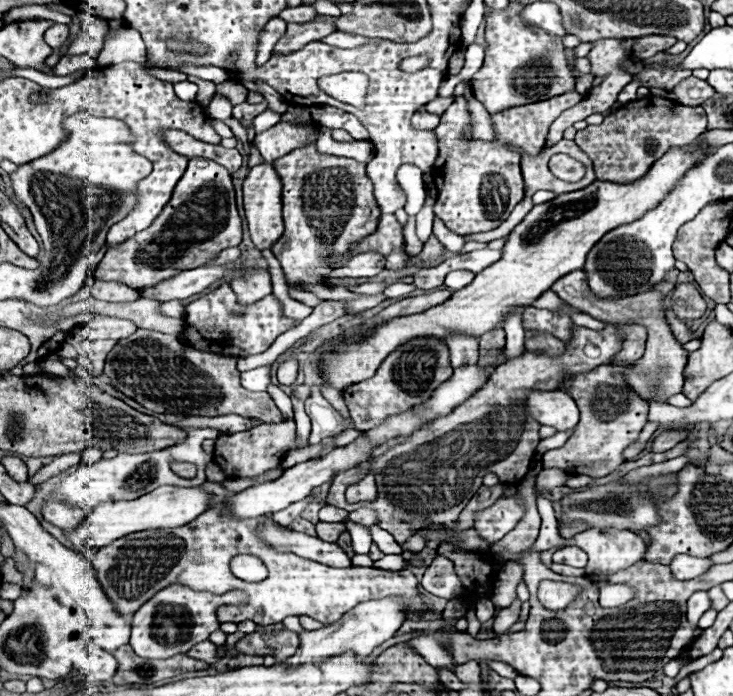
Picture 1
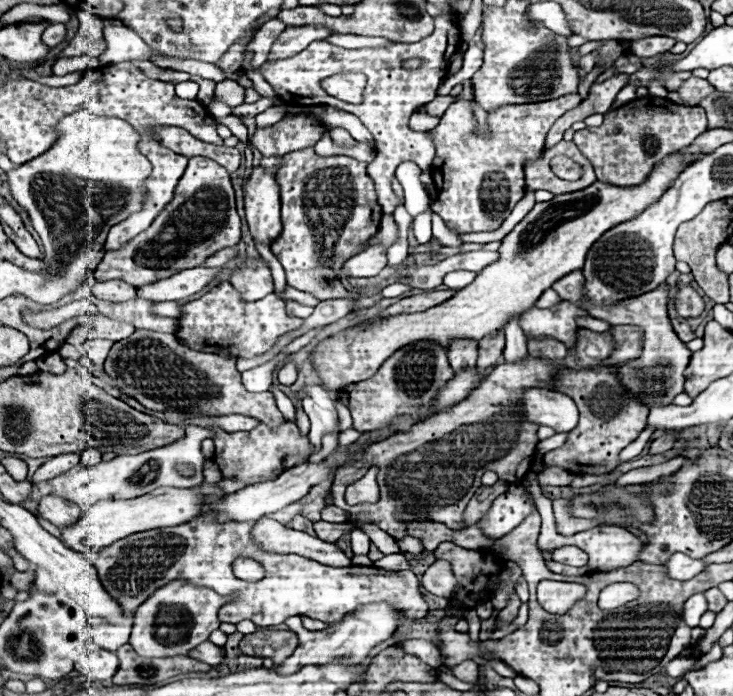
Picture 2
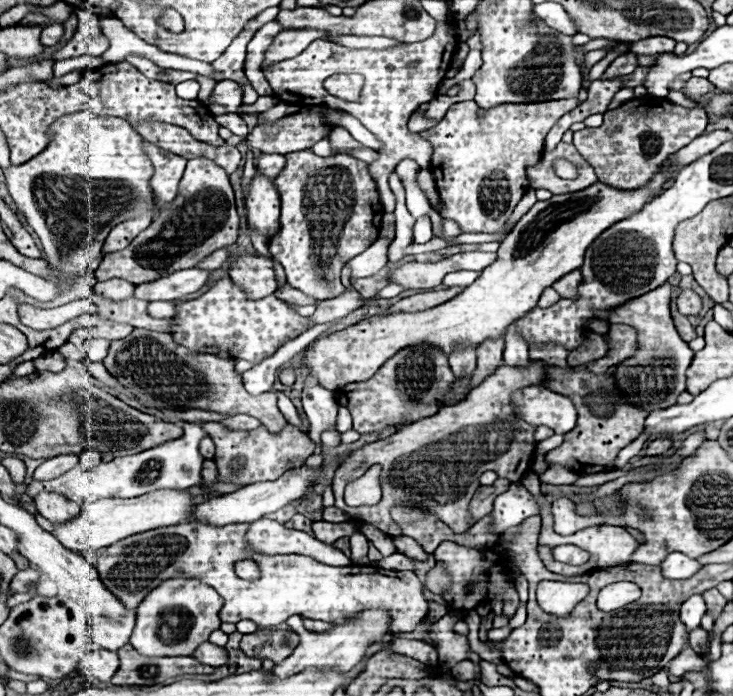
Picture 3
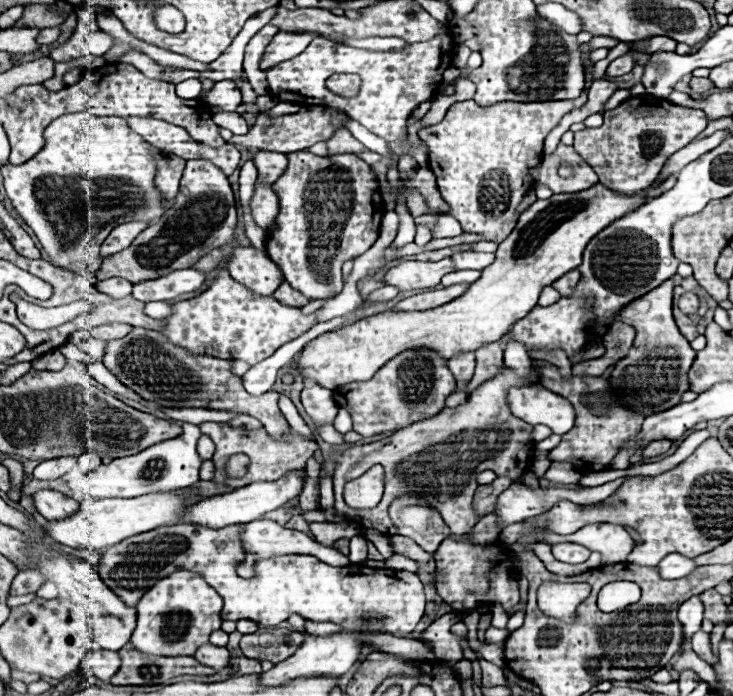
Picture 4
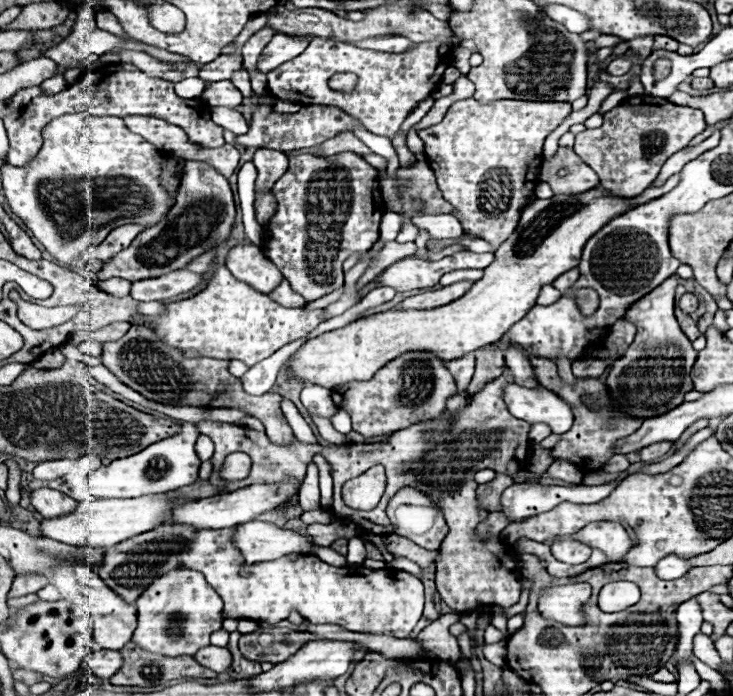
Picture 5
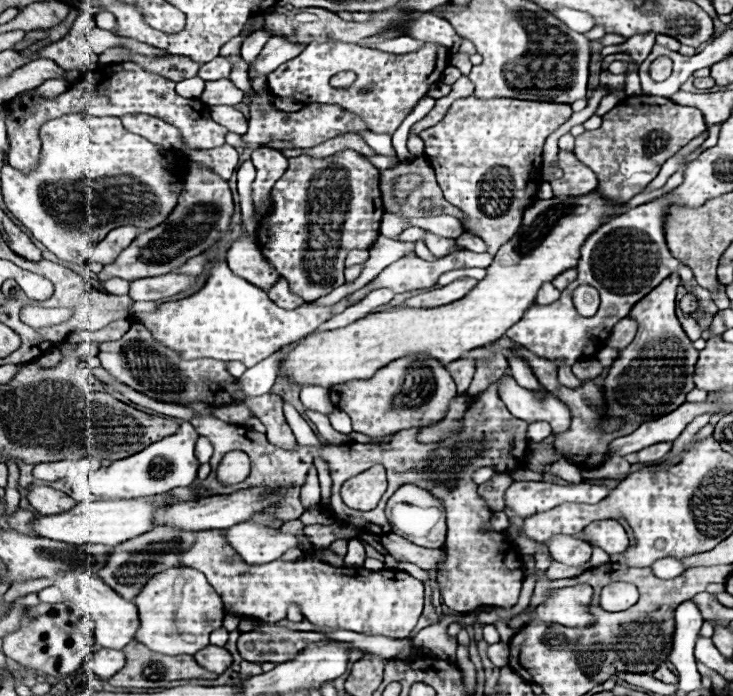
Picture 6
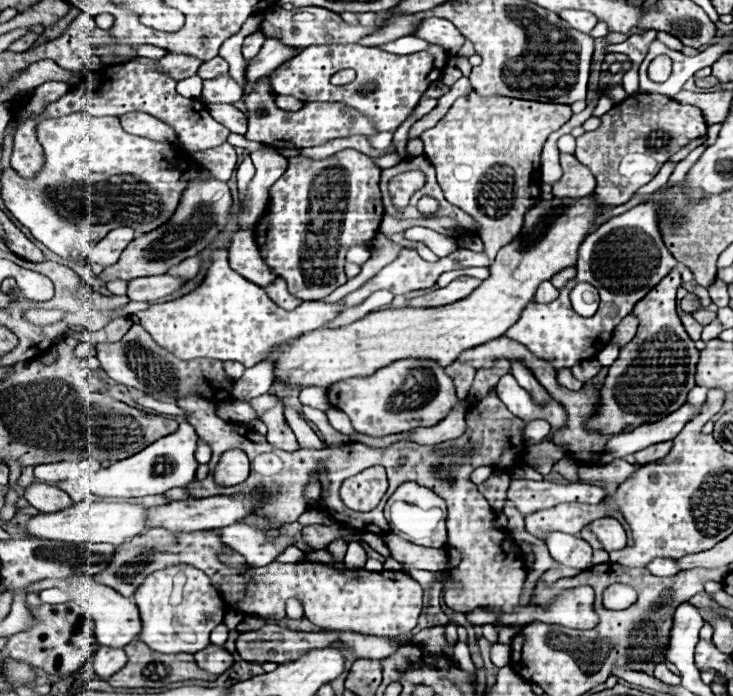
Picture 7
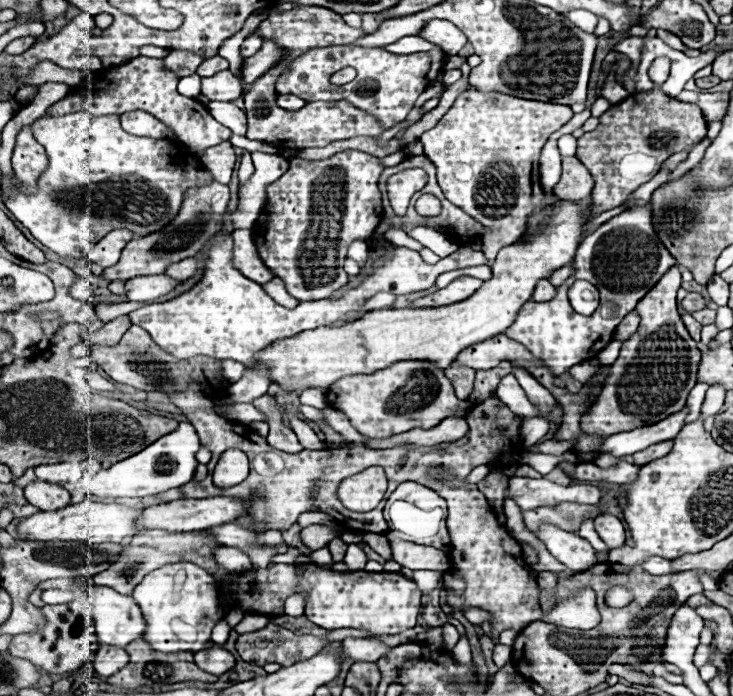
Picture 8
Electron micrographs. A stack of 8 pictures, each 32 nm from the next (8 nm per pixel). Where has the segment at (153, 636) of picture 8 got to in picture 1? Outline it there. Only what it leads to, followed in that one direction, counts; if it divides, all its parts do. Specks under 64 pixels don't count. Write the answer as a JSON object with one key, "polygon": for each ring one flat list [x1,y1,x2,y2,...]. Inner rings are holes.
{"polygon":[[166,586,166,590,160,590,150,598,150,602,136,610,130,646,142,658,170,658,174,654,186,654,190,646,208,640,208,636,218,630,220,622,216,618,216,610,222,604,226,604,224,596,190,590,186,586]]}

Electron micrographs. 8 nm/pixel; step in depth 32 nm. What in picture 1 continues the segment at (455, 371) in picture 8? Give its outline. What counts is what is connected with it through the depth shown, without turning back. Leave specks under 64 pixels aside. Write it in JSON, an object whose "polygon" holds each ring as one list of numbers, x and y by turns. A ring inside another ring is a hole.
{"polygon":[[454,334,446,338,446,344,450,348,450,362,454,368,474,364,478,360,478,338]]}

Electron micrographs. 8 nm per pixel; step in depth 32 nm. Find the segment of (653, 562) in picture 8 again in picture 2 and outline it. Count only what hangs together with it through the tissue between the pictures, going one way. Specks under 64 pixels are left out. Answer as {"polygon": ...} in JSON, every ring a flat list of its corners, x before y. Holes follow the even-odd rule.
{"polygon":[[674,554,674,558,670,558,670,562,666,562,664,566,666,566,666,574,674,580,690,580,692,576,696,576,706,568,702,560,690,558,686,554]]}

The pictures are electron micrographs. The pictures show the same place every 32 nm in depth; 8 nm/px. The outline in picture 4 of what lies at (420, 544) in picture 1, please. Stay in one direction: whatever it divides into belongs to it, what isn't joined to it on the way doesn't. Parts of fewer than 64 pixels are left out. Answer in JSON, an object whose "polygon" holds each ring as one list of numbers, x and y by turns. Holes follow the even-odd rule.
{"polygon":[[396,534,396,536,388,536,388,540,390,540,390,546,392,546,394,554,402,554,402,556,406,556,406,558,410,558,410,560,419,564,426,564,434,558,434,553,424,551,416,542,412,542,406,536]]}

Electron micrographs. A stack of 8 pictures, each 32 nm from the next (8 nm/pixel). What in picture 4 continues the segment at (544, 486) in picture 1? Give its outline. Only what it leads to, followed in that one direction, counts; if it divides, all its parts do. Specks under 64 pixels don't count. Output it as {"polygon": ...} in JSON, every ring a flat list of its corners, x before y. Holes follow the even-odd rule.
{"polygon":[[552,462,552,466,544,474,544,478,552,480,552,482,562,482,562,484,578,484,582,474,578,470,574,470,574,466,566,466,566,462,558,462,558,464]]}

